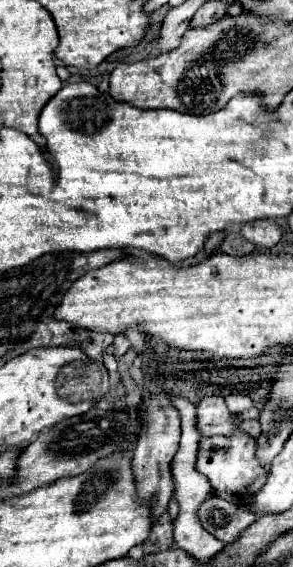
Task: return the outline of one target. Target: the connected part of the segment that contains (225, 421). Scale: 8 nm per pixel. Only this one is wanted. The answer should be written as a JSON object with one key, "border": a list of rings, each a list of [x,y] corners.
{"border":[[[222,397],[202,399],[196,405],[196,411],[198,411],[198,431],[204,437],[210,437],[210,435],[230,437],[230,433],[234,433],[234,421],[240,423],[246,419],[258,419],[256,407],[250,407],[238,413],[238,417],[234,417],[234,413],[228,413],[228,407]]]}

